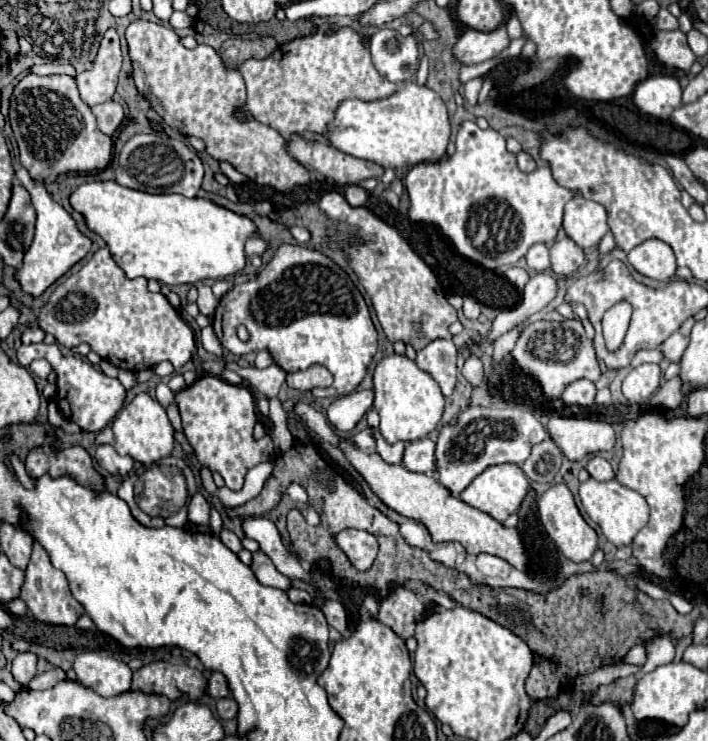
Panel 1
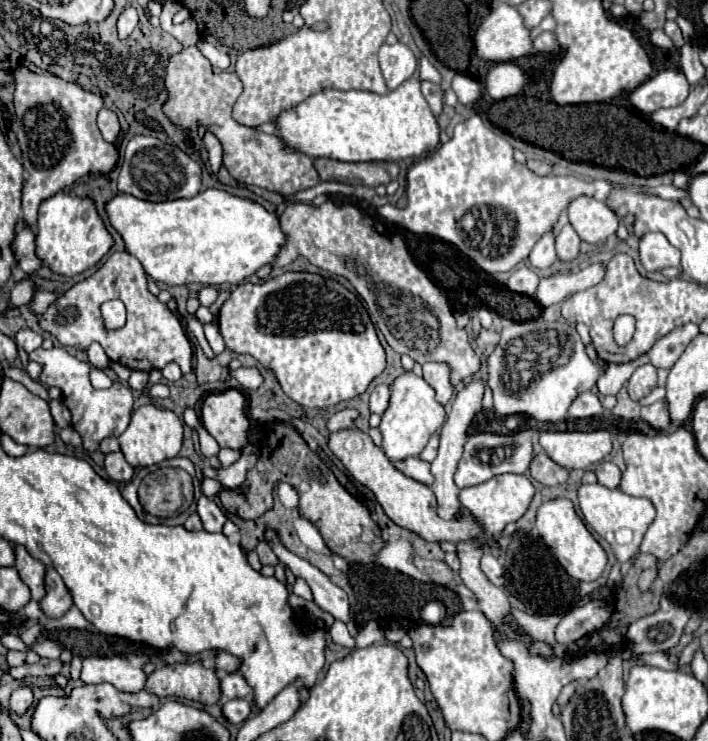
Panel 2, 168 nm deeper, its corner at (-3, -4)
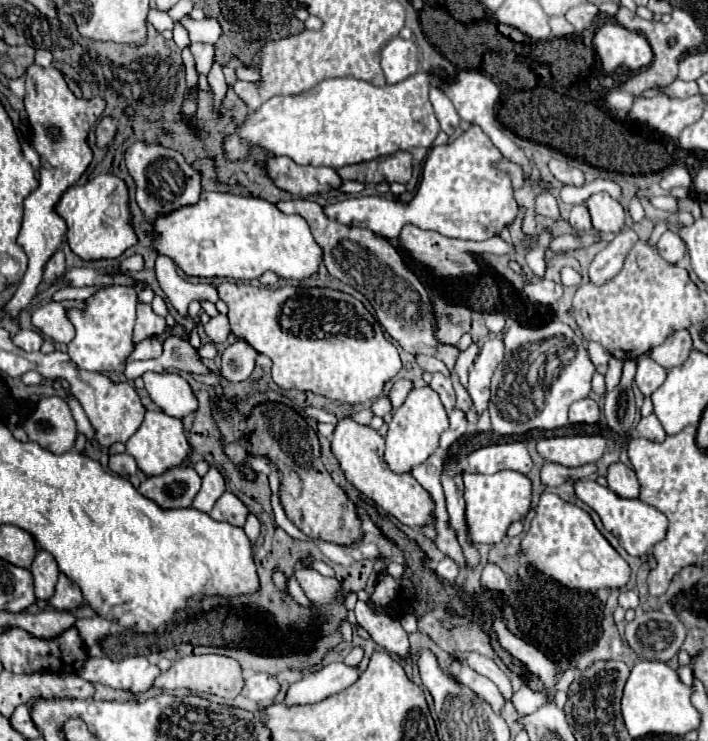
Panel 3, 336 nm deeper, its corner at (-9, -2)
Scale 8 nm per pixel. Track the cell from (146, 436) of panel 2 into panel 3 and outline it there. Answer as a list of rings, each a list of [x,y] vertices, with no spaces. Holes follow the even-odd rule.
[[[146,411],[146,417],[144,417],[142,425],[124,445],[126,445],[126,453],[130,453],[136,459],[138,469],[148,477],[162,475],[168,469],[182,465],[184,459],[190,455],[190,443],[184,435],[182,421],[170,417],[162,411]]]

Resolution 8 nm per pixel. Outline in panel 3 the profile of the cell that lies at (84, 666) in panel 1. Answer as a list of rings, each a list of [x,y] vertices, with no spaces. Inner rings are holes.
[[[96,657],[88,659],[78,675],[84,677],[86,681],[102,683],[112,689],[144,693],[152,687],[154,679],[160,675],[160,669],[148,663],[146,657],[126,657],[122,661]]]

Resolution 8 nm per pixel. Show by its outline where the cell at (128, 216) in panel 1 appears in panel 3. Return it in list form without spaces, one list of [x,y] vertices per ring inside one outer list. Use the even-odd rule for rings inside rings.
[[[202,191],[196,205],[182,207],[166,217],[158,217],[154,223],[154,249],[160,255],[168,255],[186,275],[192,277],[228,277],[240,281],[258,279],[262,273],[272,271],[286,281],[302,281],[318,273],[322,265],[322,247],[314,241],[308,223],[298,215],[282,213],[274,203],[220,191]]]

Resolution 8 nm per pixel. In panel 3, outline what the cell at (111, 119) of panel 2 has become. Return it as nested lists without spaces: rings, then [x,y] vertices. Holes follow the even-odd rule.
[[[104,117],[98,125],[96,125],[96,145],[98,147],[108,147],[114,139],[116,133],[116,125],[112,123],[110,117]]]

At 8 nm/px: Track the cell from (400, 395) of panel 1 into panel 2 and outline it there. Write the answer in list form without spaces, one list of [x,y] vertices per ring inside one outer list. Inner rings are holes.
[[[406,371],[404,375],[396,377],[390,385],[390,405],[382,415],[380,431],[382,431],[382,449],[390,461],[400,461],[406,457],[416,457],[428,443],[428,439],[440,431],[446,419],[444,405],[434,399],[432,387],[418,375]]]

